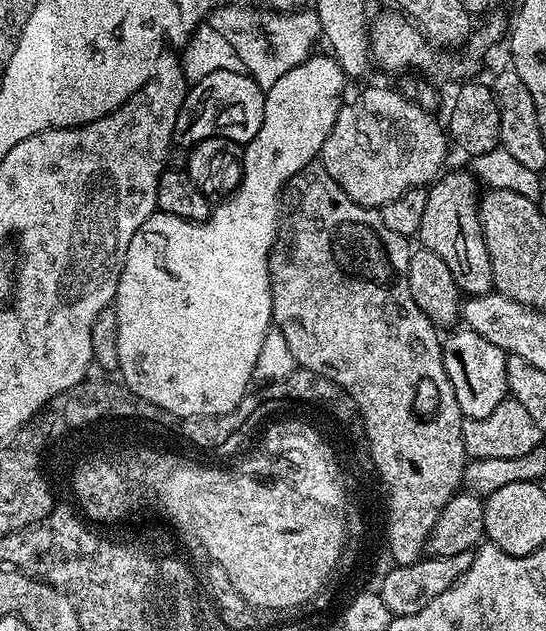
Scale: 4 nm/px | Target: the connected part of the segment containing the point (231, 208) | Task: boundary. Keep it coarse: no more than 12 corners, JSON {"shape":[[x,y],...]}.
{"shape":[[344,70],[264,97],[240,186],[157,210],[126,249],[118,375],[148,405],[228,411],[273,326],[268,258],[323,152]]}

